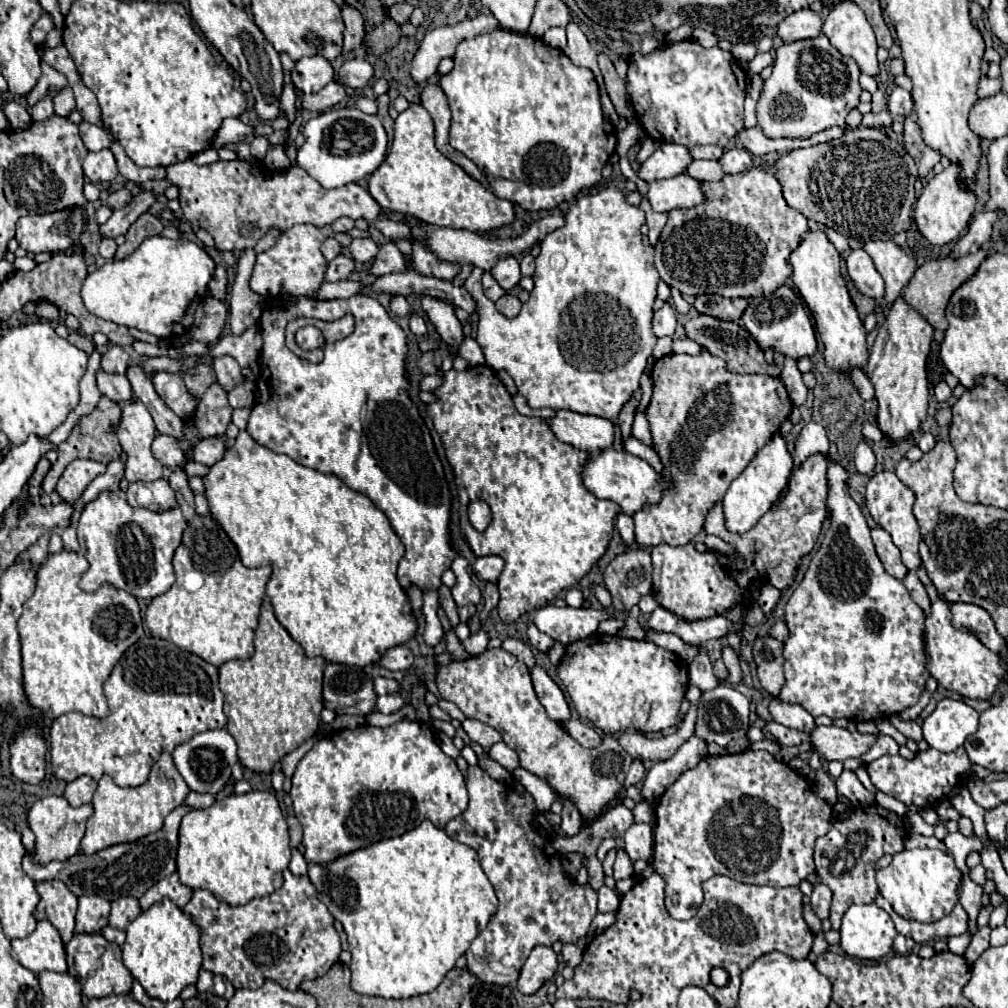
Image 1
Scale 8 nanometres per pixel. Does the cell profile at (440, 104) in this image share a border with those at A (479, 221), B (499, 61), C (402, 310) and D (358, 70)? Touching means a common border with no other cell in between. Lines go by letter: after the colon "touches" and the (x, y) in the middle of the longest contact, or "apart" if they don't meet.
A: touches (444, 154)
B: touches (449, 141)
C: apart
D: apart

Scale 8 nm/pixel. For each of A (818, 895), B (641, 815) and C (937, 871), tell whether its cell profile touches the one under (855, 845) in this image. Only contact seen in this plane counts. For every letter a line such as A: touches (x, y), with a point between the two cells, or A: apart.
A: touches (832, 896)
B: apart
C: touches (877, 882)

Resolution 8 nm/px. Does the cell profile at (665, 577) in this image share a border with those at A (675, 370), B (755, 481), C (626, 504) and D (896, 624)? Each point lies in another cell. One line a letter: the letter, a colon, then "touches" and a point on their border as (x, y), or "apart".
A: touches (669, 544)
B: touches (738, 533)
C: apart
D: touches (828, 487)

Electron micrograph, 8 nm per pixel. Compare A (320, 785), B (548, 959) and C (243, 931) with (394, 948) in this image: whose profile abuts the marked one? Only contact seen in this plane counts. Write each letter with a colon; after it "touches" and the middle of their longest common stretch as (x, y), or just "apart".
A: touches (379, 841)
B: apart
C: touches (321, 900)

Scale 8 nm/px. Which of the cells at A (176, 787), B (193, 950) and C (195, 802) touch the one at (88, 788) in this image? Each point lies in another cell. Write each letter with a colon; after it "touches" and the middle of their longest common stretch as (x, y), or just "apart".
A: touches (94, 792)
B: apart
C: apart

